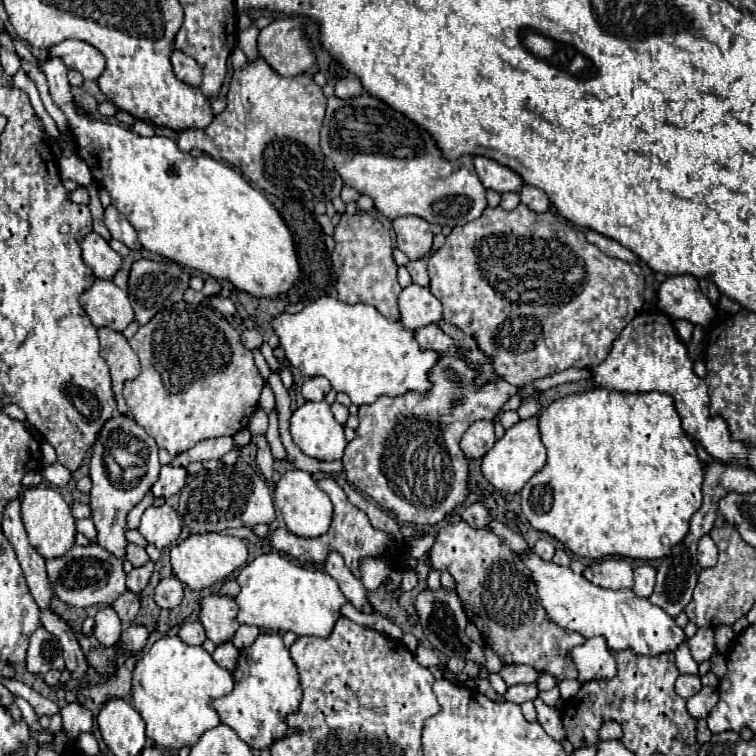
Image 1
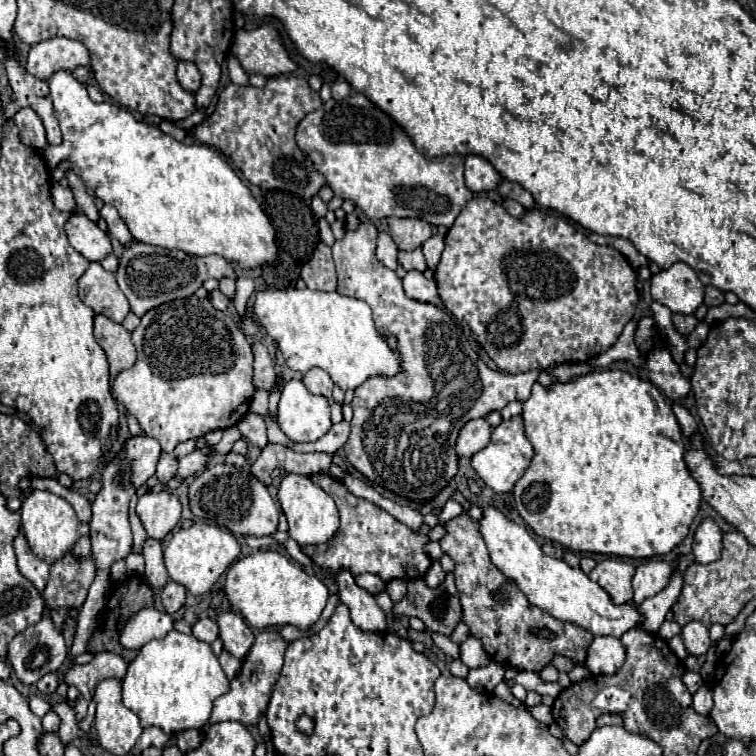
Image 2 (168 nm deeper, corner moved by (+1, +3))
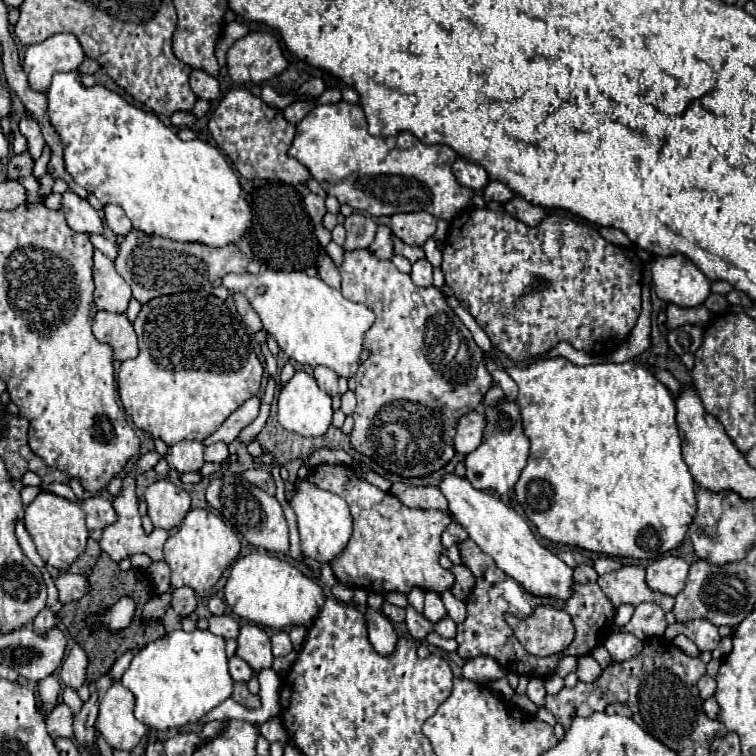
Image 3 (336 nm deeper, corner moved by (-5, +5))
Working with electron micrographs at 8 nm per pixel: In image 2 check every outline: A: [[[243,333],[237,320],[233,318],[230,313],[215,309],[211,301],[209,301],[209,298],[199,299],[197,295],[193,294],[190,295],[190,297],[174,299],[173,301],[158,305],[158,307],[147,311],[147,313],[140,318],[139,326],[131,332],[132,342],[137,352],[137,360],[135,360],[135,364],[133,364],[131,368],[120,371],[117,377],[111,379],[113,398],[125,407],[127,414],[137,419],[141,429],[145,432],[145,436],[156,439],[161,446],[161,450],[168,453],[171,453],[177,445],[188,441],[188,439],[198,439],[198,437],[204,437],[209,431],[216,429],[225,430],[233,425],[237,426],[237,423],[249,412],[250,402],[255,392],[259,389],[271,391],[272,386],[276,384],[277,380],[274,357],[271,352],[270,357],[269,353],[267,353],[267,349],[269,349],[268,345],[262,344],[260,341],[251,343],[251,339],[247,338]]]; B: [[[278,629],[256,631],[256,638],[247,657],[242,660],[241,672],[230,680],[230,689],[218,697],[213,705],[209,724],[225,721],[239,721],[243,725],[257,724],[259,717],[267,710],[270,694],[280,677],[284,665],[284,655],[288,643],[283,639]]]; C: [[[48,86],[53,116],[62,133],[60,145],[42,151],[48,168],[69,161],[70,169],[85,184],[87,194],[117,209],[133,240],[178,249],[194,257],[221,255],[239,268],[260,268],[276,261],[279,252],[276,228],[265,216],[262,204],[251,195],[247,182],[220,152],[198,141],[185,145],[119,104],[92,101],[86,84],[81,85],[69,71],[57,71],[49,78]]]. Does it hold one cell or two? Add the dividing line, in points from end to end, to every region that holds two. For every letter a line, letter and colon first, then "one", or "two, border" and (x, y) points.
A: two, border (252, 343), (252, 385), (255, 391)
B: one
C: one

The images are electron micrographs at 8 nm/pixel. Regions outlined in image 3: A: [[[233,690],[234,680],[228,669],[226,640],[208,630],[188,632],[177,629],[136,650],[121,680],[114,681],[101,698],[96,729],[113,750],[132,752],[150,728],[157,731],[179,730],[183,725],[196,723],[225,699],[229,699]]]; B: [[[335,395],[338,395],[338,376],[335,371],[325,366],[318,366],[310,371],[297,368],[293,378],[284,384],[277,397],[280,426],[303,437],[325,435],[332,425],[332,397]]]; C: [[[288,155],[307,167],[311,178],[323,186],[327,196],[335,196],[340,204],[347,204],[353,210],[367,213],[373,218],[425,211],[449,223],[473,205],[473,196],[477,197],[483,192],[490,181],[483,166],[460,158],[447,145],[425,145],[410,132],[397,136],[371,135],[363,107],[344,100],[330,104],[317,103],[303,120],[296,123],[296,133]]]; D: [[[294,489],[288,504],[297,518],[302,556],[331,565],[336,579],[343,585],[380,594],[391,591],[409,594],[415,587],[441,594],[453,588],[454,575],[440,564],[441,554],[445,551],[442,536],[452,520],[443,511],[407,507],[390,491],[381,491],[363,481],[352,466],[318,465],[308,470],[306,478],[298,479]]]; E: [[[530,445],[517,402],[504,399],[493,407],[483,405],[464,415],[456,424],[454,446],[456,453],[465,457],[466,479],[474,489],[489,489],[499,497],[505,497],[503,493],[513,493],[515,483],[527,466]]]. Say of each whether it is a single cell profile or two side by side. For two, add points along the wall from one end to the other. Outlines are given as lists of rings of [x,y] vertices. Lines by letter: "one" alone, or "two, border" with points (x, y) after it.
A: two, border (121, 680), (120, 682), (132, 695), (134, 716), (149, 728)
B: two, border (310, 370), (315, 382), (331, 398)
C: two, border (458, 156), (452, 165), (454, 176), (464, 186), (474, 189), (478, 193)
D: two, border (306, 478), (337, 494), (346, 503), (351, 516), (352, 528), (346, 545), (327, 563)
E: two, border (481, 409), (485, 417), (481, 442), (465, 457)

